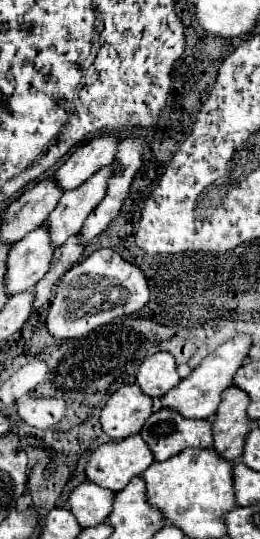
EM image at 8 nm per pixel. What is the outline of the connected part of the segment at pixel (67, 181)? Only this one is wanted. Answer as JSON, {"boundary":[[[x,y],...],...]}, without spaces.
{"boundary":[[[112,135],[94,137],[82,145],[68,157],[64,165],[54,173],[56,185],[66,193],[72,189],[78,189],[96,169],[102,169],[104,165],[110,165],[116,153],[118,139]]]}

